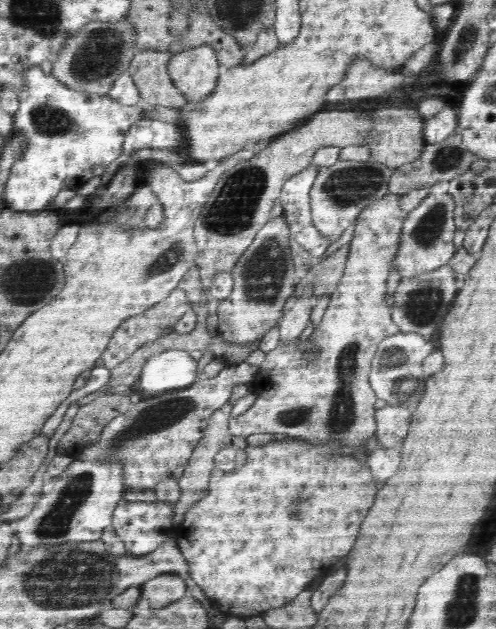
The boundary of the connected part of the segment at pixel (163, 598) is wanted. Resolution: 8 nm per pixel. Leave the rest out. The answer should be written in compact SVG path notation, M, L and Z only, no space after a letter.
M174 573L159 574L140 587L141 596L154 609L164 608L188 593L185 580Z

